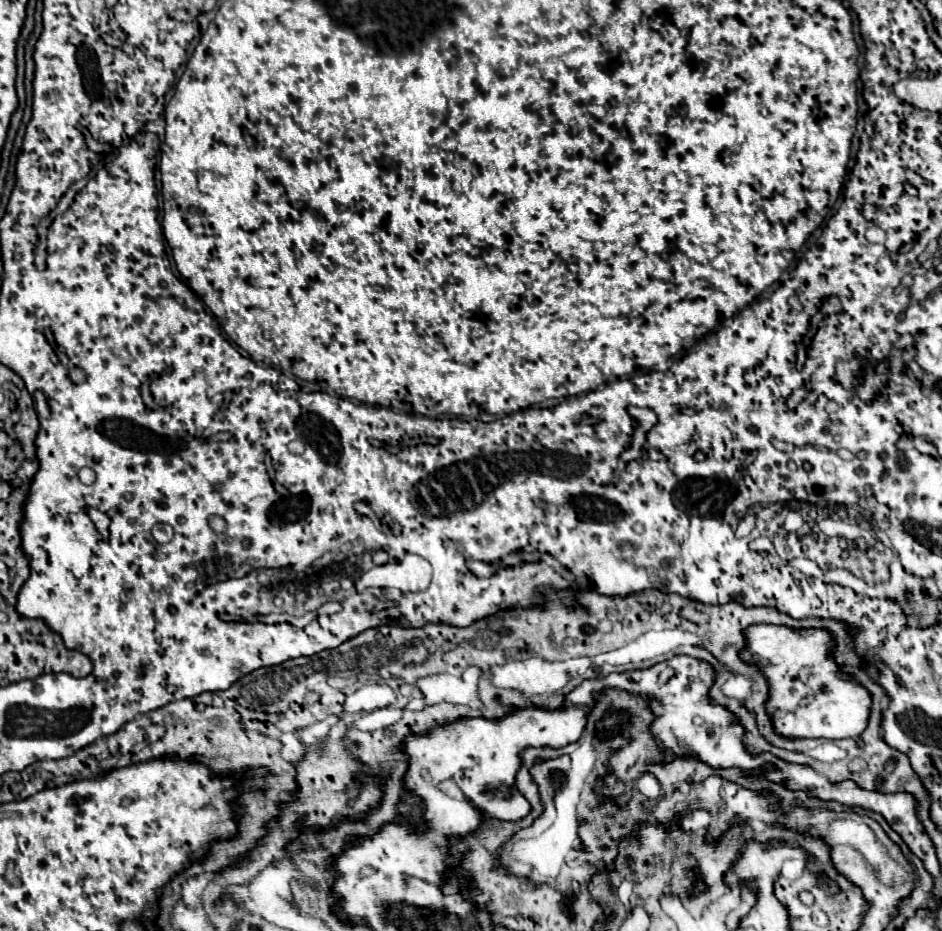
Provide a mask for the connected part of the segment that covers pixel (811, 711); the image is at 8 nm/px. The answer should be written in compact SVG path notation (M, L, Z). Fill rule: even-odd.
M750 625L742 629L744 635L744 649L740 651L740 659L756 665L768 683L768 701L766 713L772 721L774 733L786 739L848 739L858 737L866 723L870 711L870 695L864 687L860 687L850 677L842 675L836 663L830 657L834 647L832 637L824 629L802 629L794 631L788 627L776 625Z

